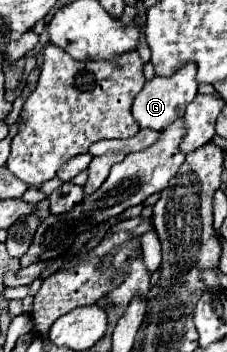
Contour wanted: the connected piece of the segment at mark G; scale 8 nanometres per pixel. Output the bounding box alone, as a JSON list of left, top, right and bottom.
[133,62,197,128]

